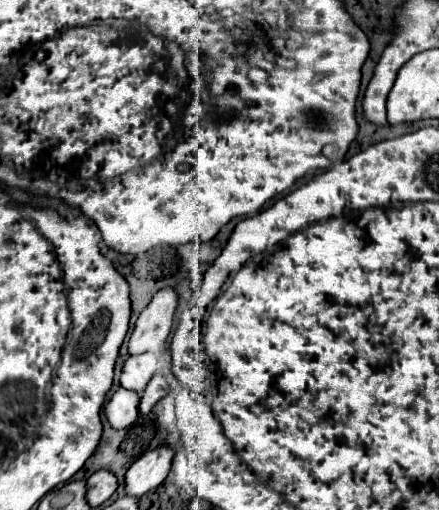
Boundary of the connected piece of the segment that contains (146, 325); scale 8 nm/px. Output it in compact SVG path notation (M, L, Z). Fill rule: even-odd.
M164 288L152 298L152 302L136 320L136 328L128 342L130 356L156 352L166 342L172 328L172 314L176 310L176 304L178 298L172 288Z

